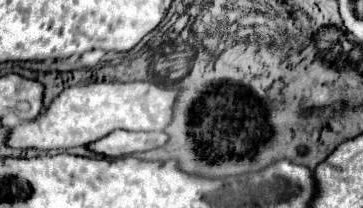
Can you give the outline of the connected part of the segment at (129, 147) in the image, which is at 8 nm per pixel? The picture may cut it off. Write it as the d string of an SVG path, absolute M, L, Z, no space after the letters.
M115 130L101 140L95 140L93 144L87 144L87 148L101 156L131 156L137 152L147 152L153 148L159 148L167 142L165 132L127 132L127 130Z

